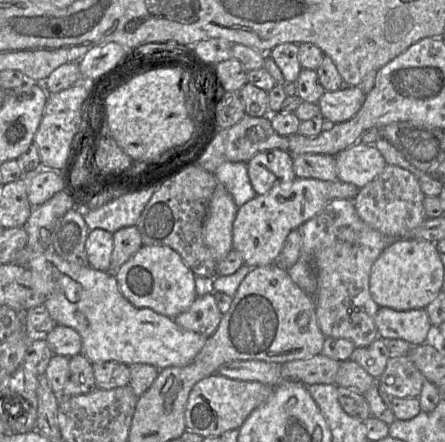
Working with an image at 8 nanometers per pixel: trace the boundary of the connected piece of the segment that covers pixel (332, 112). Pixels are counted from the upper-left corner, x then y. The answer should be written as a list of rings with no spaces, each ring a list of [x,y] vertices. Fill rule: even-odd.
[[[359,86],[334,92],[325,91],[317,102],[319,115],[327,124],[335,125],[351,119],[362,107],[366,94]]]

